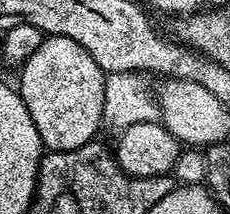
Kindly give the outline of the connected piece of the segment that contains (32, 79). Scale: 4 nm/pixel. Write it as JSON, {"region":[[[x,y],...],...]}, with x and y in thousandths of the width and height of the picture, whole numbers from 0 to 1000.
{"region":[[[248,159],[196,173],[165,234],[109,276],[78,336],[87,336],[87,402],[78,397],[87,463],[130,523],[130,561],[148,561],[148,598],[165,598],[178,668],[213,706],[335,701],[430,631],[417,621],[452,570],[448,439],[461,336],[417,294],[409,262],[391,262],[391,243],[357,224],[357,206]]]}

